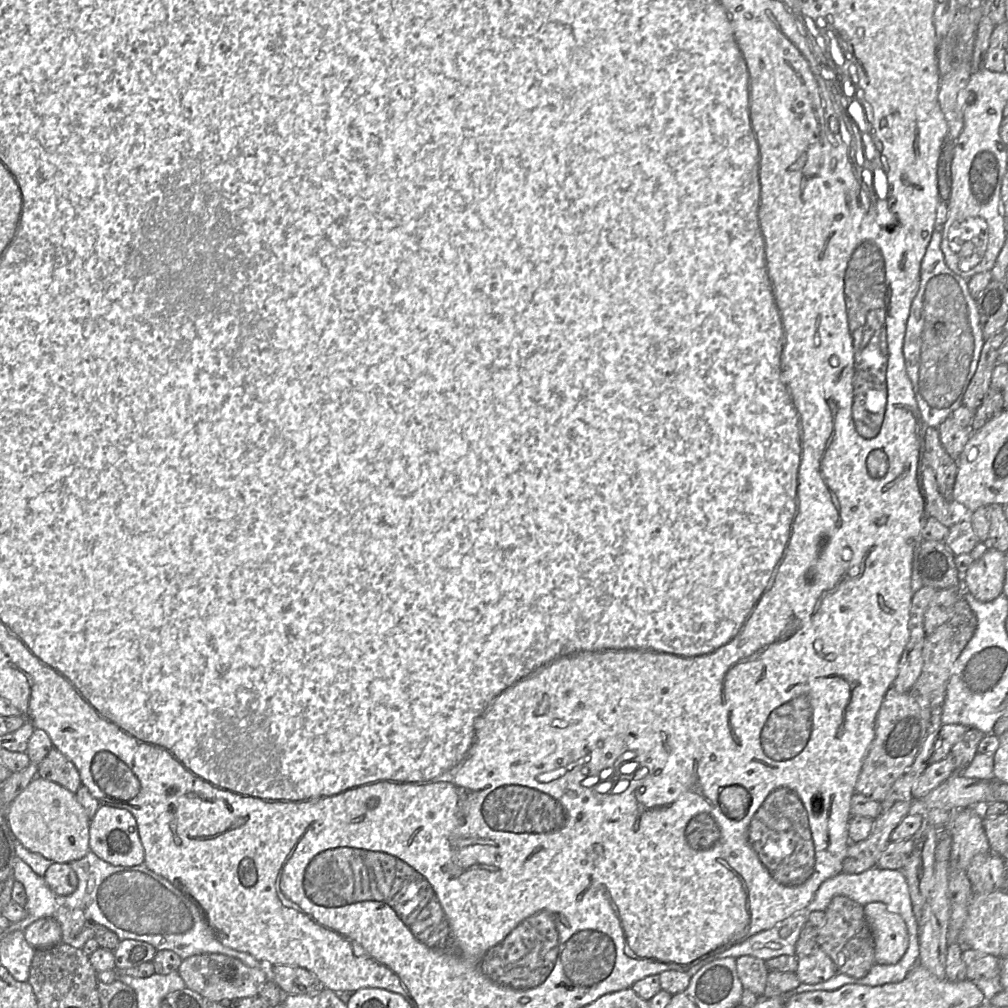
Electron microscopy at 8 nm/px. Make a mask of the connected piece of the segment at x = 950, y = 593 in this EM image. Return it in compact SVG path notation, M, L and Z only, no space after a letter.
M956 588L937 590L924 614L926 635L933 633L951 618L958 598Z

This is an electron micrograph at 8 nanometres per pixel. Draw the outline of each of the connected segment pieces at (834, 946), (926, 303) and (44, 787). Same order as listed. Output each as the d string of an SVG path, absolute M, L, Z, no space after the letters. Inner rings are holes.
M835 896L825 910L825 924L817 930L816 942L832 960L838 973L865 977L875 963L875 943L862 905L846 896Z
M935 230L921 262L919 289L910 307L903 342L907 375L922 418L931 427L938 427L962 405L986 340L967 280L946 265L941 242L942 232Z
M38 775L8 806L6 817L17 840L52 862L70 863L83 858L90 850L91 819L75 793Z

